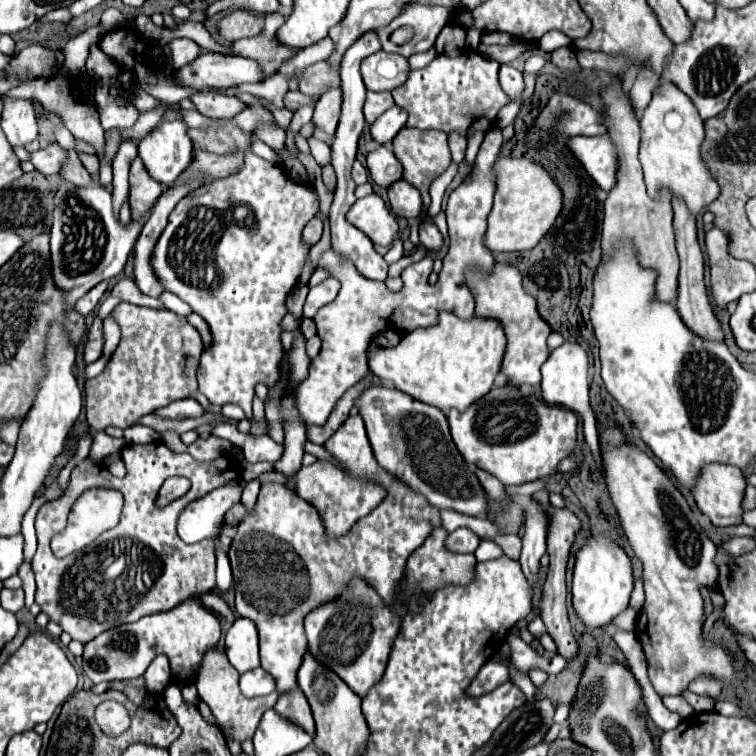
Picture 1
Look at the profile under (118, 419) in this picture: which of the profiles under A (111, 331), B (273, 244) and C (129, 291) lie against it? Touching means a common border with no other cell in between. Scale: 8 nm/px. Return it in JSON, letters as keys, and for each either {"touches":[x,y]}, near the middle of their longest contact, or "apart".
{"A":{"touches":[120,333]},"B":{"touches":[197,368]},"C":{"touches":[142,305]}}

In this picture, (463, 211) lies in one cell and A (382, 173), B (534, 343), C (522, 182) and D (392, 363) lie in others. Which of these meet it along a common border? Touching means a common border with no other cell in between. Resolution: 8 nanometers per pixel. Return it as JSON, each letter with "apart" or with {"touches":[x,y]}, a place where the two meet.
{"A":"apart","B":{"touches":[470,287]},"C":{"touches":[490,209]},"D":{"touches":[438,319]}}

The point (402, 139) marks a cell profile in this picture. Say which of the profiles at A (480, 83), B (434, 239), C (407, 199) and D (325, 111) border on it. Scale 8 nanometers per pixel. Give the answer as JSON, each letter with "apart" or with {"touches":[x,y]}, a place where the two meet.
{"A":{"touches":[426,129]},"B":{"touches":[418,232]},"C":{"touches":[420,197]},"D":"apart"}

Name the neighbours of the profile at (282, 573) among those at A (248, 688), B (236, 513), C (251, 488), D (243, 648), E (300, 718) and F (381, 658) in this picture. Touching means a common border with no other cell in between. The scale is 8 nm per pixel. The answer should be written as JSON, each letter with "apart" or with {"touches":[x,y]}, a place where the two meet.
{"A":{"touches":[271,676]},"B":{"touches":[240,521]},"C":{"touches":[255,500]},"D":{"touches":[257,636]},"E":{"touches":[289,692]},"F":{"touches":[338,595]}}

